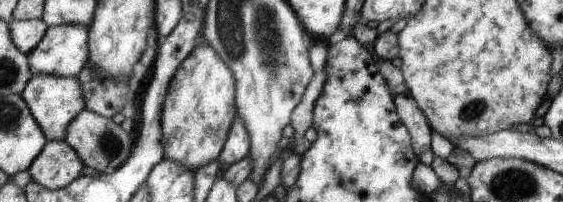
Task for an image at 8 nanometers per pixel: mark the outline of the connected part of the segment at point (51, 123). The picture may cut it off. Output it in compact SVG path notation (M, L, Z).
M33 74L31 80L25 85L22 93L18 94L27 103L32 117L39 123L40 129L47 140L64 140L64 133L71 121L85 108L83 86L75 76L59 76L54 74Z

